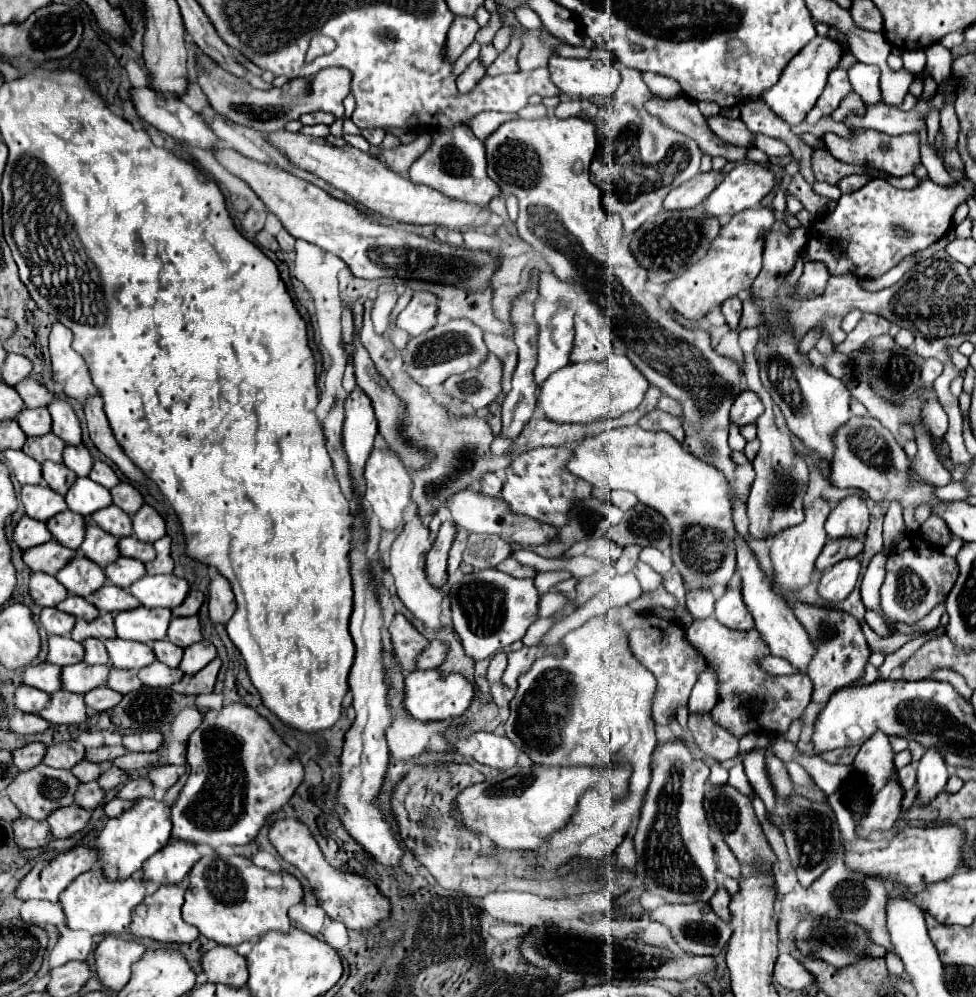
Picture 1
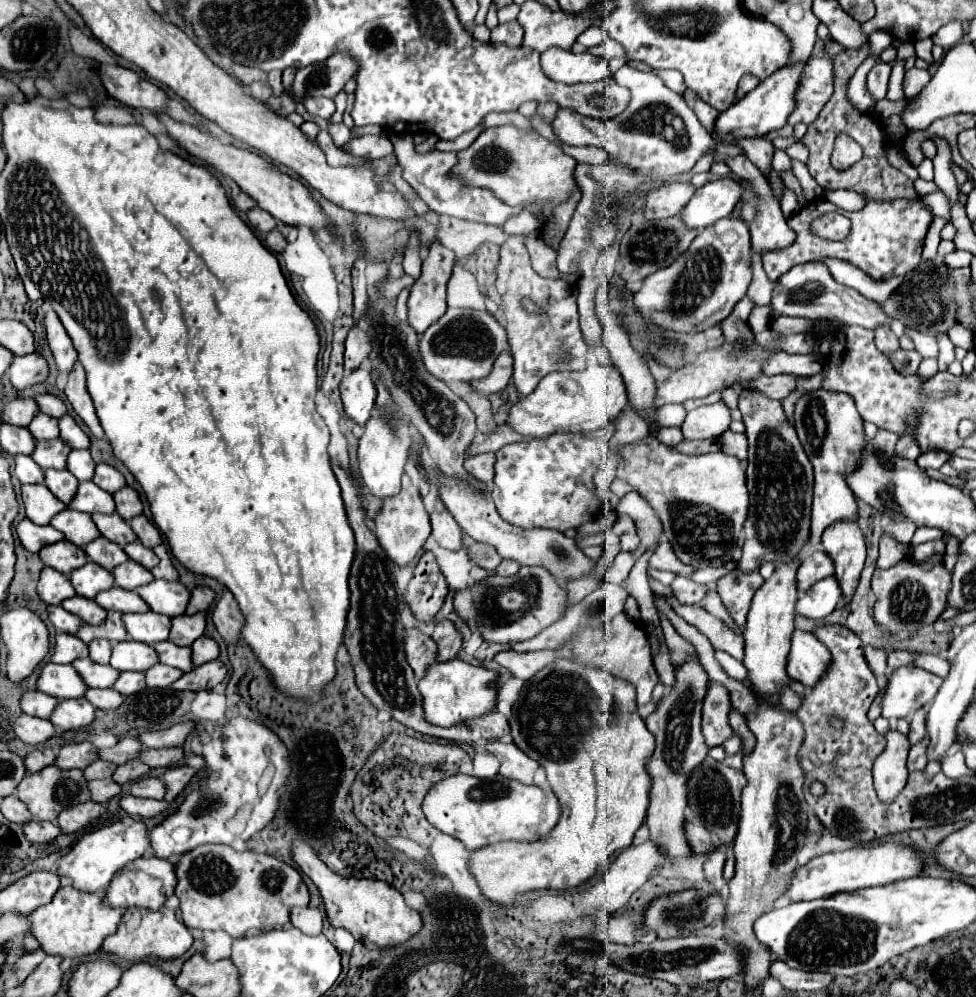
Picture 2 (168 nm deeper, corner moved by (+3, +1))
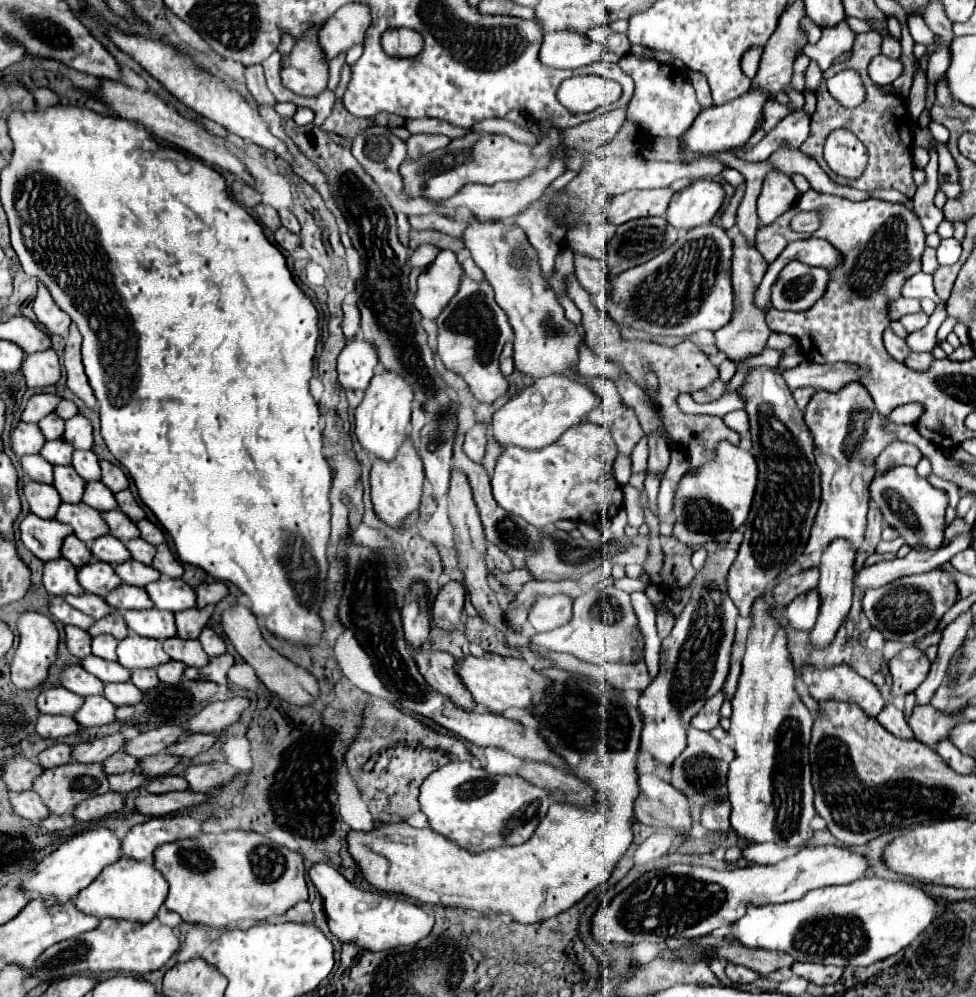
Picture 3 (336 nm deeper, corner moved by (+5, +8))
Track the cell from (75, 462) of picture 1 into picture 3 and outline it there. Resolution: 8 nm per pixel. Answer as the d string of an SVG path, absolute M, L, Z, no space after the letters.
M76 450L72 466L86 482L100 480L100 464L98 464L98 458L96 458L96 454L92 450L88 450L88 452Z

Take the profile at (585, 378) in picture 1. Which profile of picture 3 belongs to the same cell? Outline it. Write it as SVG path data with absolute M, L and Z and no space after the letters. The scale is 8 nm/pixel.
M550 376L536 380L530 388L510 398L494 416L492 416L492 436L494 440L506 446L518 446L524 450L540 450L556 442L564 430L582 422L584 414L598 404L598 396L576 382L570 382L562 376Z

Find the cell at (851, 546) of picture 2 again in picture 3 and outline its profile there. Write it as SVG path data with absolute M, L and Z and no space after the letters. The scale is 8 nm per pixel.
M834 540L830 548L824 550L822 554L822 562L818 566L820 570L820 584L818 584L818 594L820 594L820 612L818 612L818 620L816 626L810 630L810 644L816 648L826 648L838 628L842 626L842 622L846 620L850 606L852 606L852 586L850 586L850 574L854 574L854 548L850 546L850 542L846 540Z

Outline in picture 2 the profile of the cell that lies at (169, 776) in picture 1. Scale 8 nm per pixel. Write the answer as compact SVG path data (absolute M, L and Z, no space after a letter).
M180 765L180 767L172 767L172 769L168 769L160 779L162 779L162 783L164 783L164 787L166 787L166 795L164 795L164 801L174 801L176 799L176 795L186 787L186 783L194 777L194 773L196 773L196 769L192 769L192 767L188 767L188 765Z

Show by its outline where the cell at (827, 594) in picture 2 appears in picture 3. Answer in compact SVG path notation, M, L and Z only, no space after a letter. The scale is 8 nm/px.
M816 590L800 594L786 608L788 624L794 630L812 630L812 626L816 624L816 618L818 618L818 606L820 606L820 602L818 602Z

